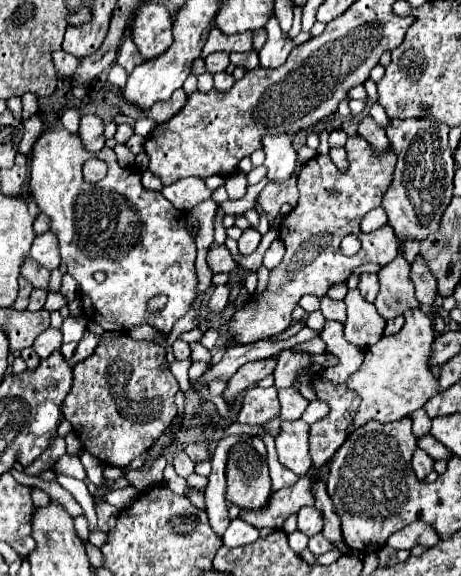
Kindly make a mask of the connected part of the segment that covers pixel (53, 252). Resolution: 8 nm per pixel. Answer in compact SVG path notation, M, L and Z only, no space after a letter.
M51 233L37 235L33 245L31 245L31 257L49 271L59 269L61 257L59 257L59 251L57 251L57 239Z

